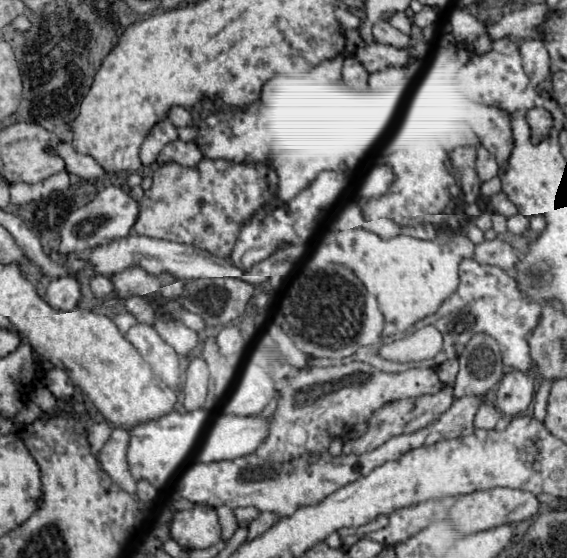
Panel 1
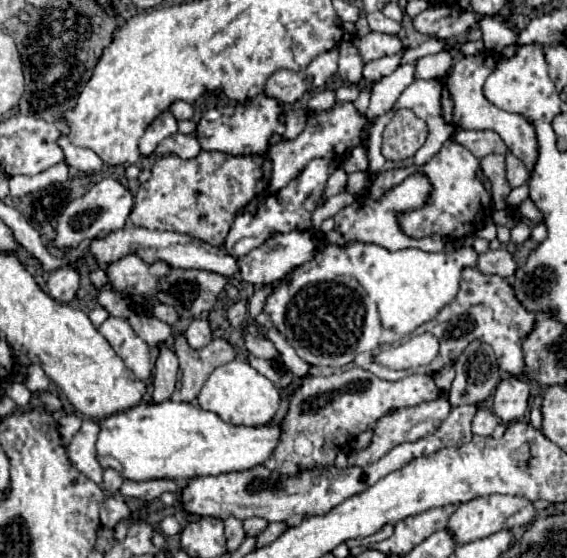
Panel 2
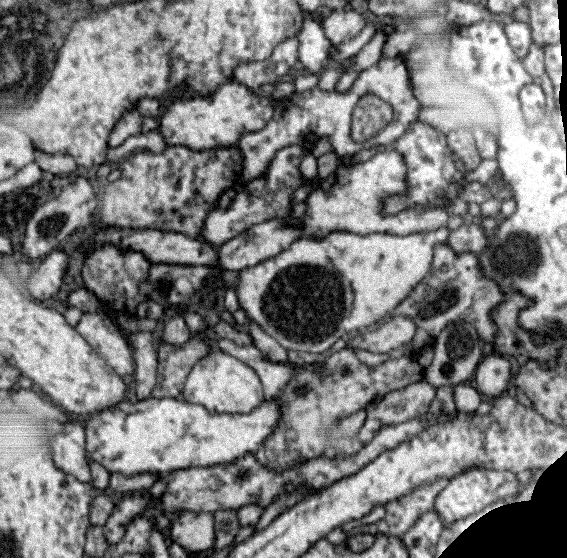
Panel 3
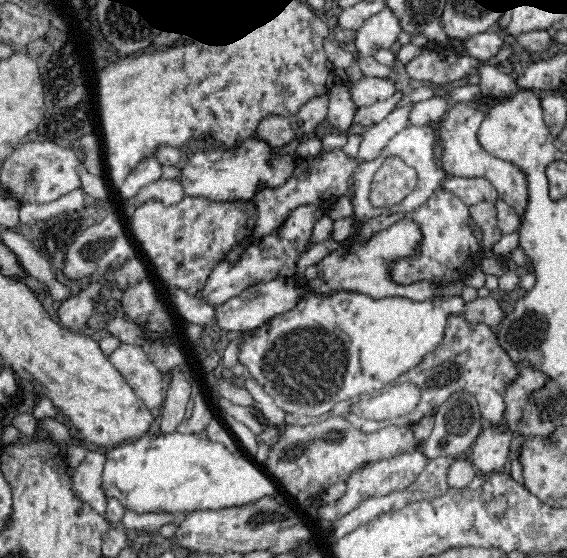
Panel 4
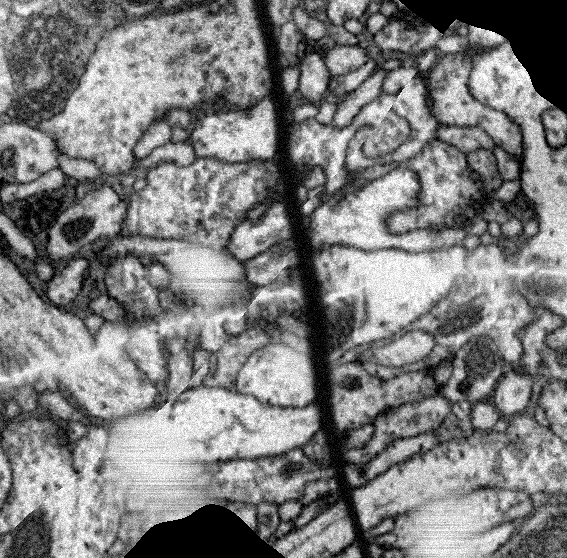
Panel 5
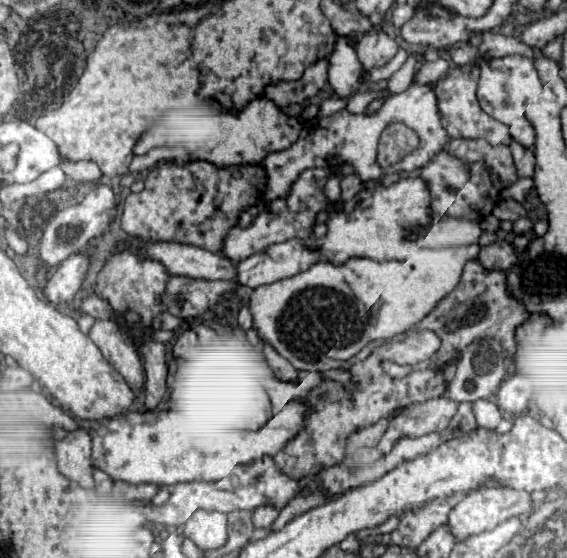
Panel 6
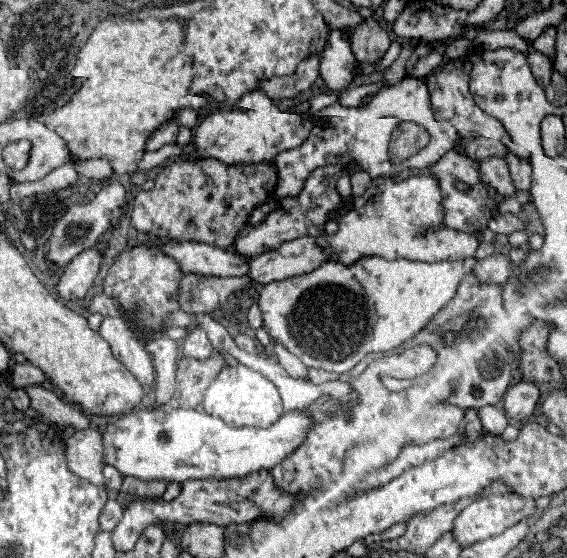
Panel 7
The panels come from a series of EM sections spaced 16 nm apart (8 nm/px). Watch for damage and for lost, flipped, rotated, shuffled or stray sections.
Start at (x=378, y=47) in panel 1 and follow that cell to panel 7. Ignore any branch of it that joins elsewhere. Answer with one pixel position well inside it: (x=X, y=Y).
(x=368, y=43)

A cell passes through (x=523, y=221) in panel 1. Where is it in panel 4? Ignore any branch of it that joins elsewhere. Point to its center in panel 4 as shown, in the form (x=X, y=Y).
(x=510, y=281)

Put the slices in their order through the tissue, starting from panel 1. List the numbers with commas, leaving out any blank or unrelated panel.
1, 2, 4, 5, 3, 6, 7

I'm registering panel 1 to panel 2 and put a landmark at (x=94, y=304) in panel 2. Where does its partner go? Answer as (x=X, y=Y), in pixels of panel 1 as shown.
(x=119, y=309)

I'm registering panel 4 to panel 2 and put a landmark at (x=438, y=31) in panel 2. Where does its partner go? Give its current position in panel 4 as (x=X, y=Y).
(x=433, y=77)

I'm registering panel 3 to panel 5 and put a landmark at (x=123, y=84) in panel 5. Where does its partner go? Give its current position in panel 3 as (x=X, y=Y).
(x=95, y=75)

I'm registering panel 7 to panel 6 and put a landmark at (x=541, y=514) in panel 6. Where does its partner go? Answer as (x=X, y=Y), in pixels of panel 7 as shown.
(x=548, y=520)

